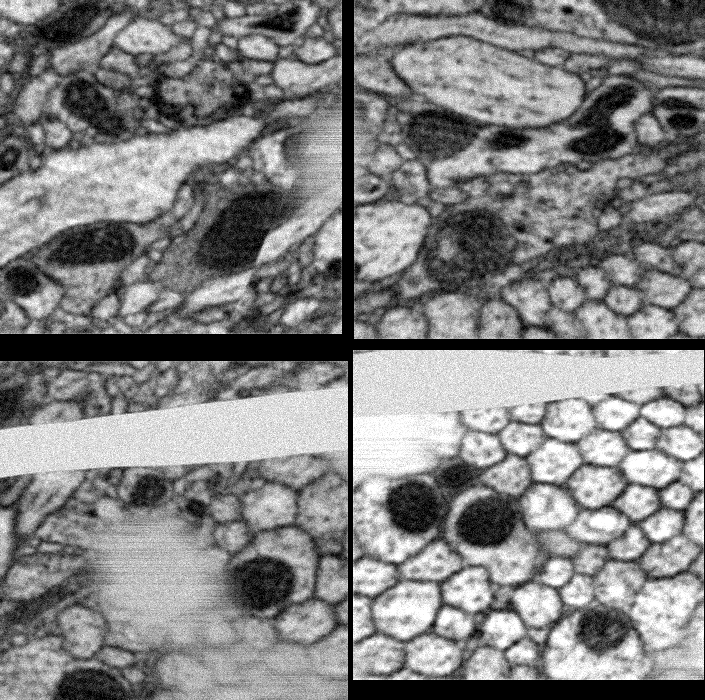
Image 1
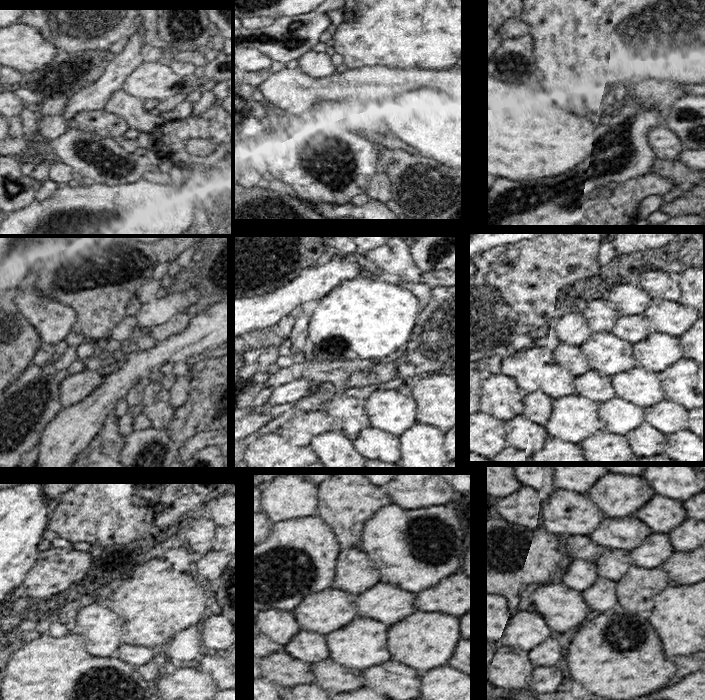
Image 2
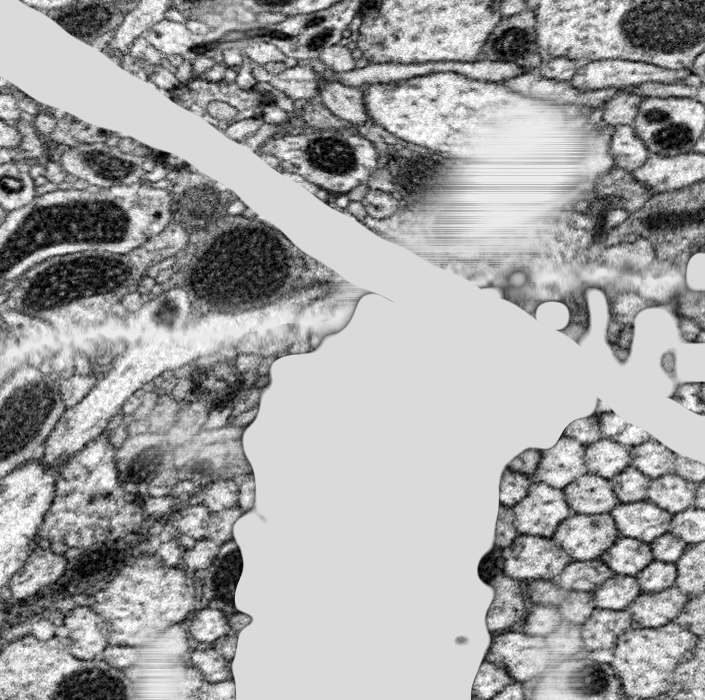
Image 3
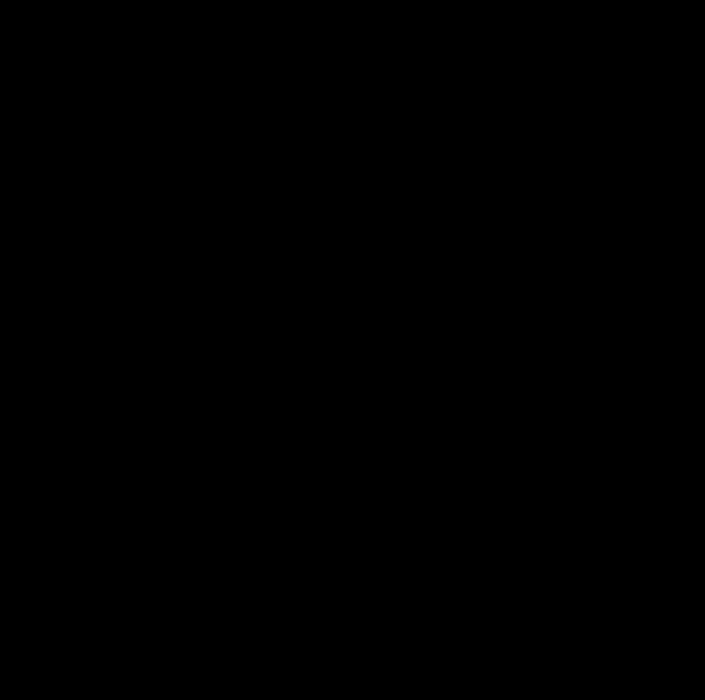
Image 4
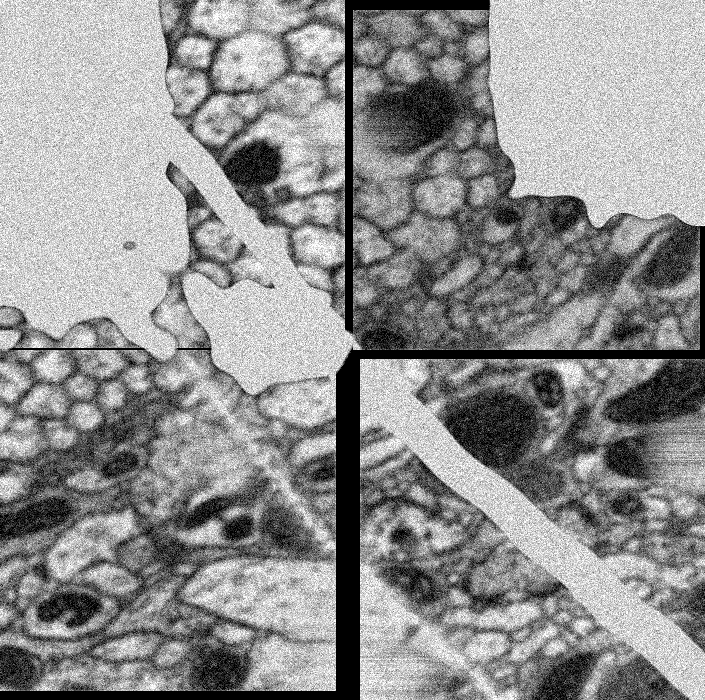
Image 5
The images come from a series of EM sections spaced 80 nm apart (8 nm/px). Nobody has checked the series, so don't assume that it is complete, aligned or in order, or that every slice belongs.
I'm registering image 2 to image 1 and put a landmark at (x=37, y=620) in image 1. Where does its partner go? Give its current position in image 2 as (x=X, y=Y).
(x=54, y=617)

